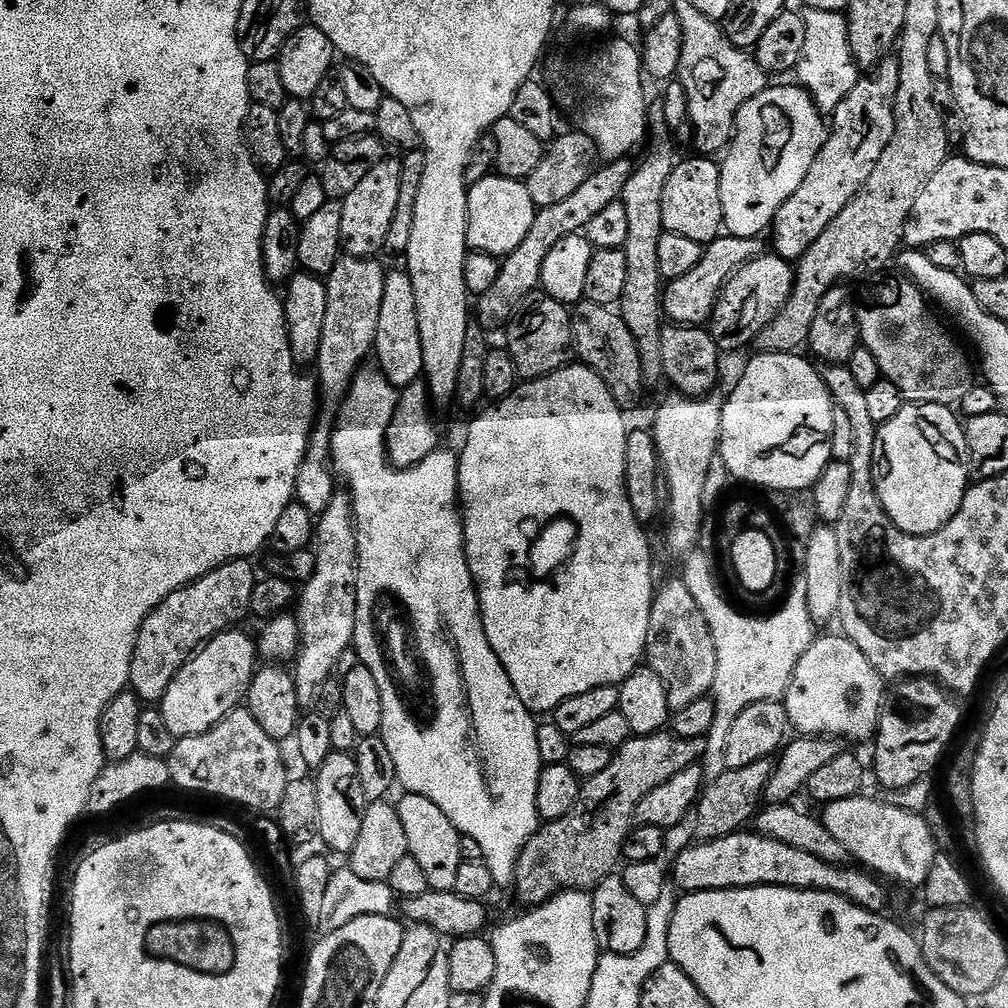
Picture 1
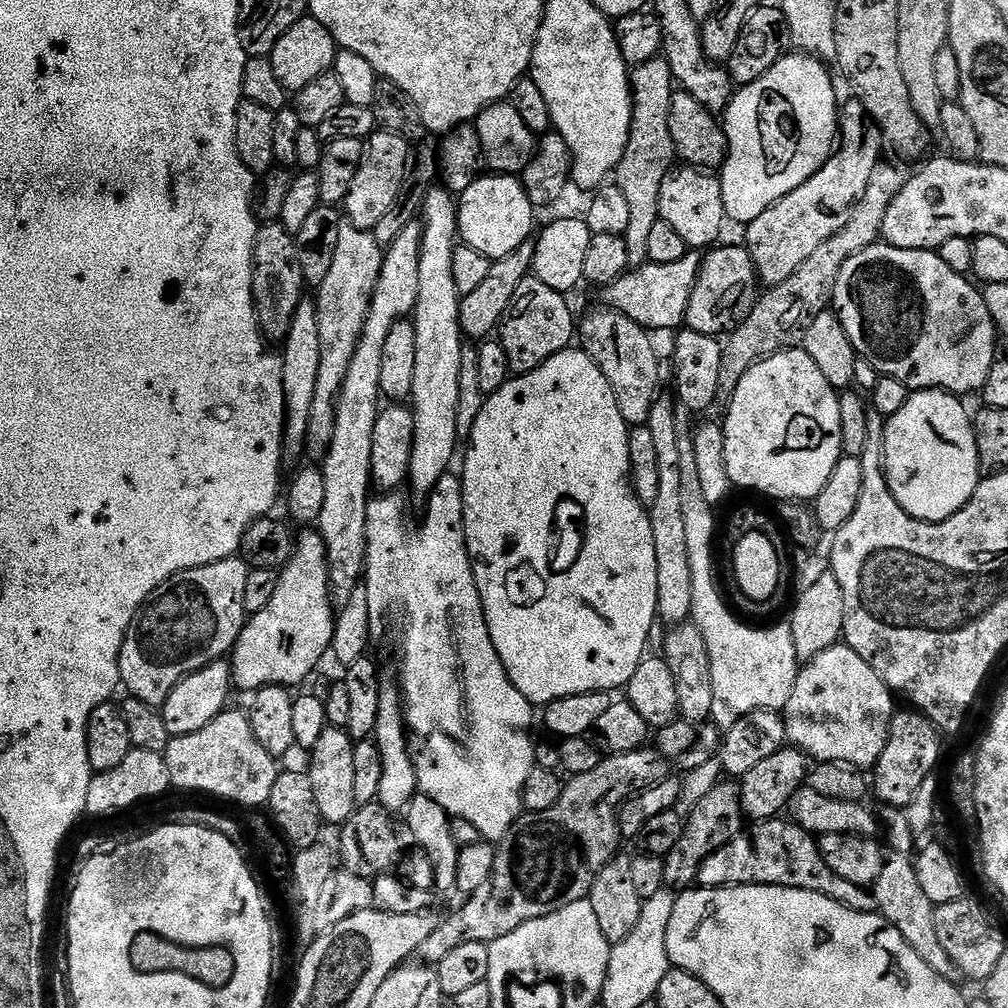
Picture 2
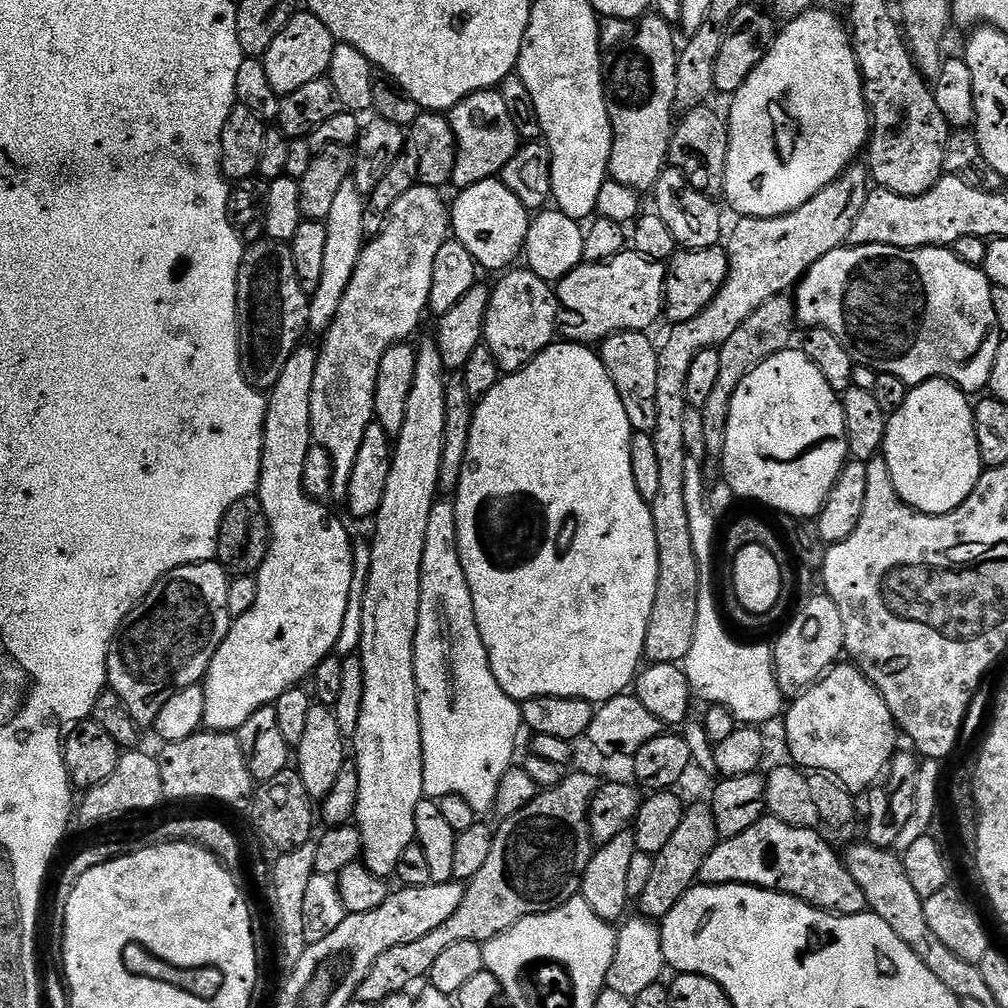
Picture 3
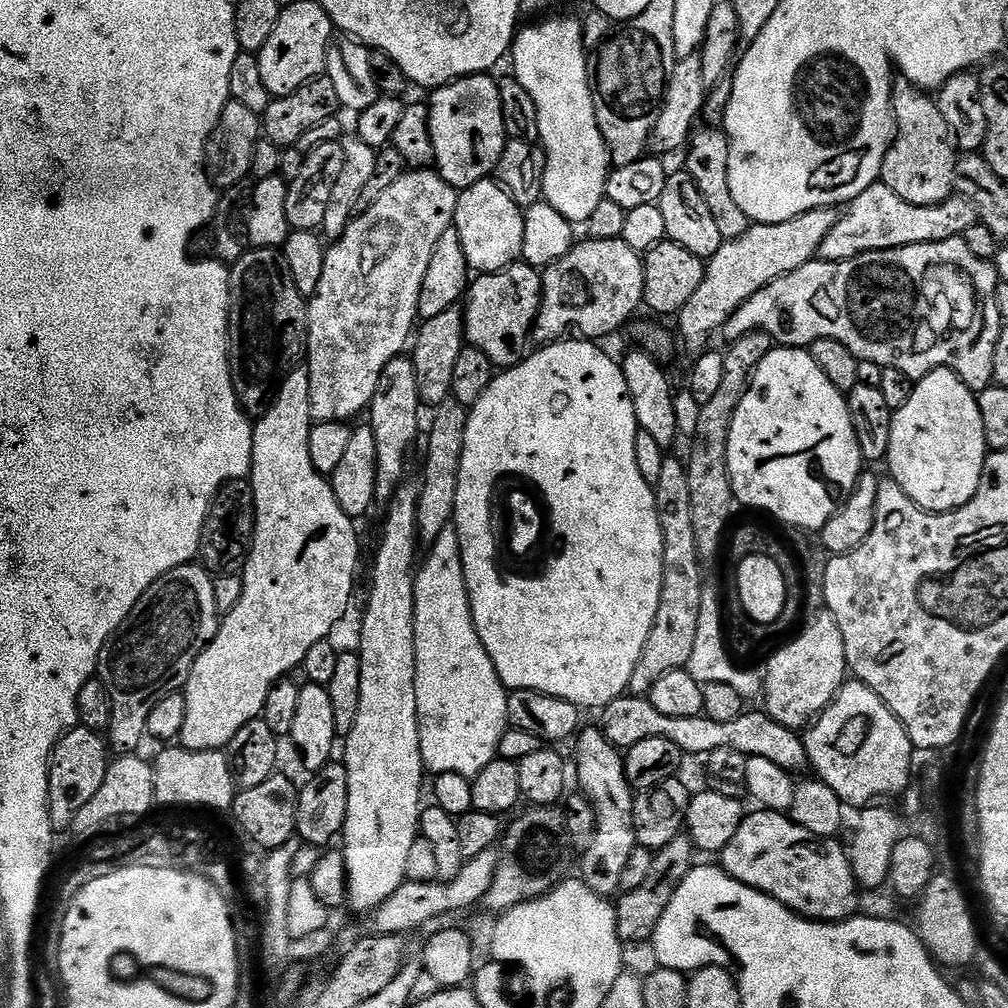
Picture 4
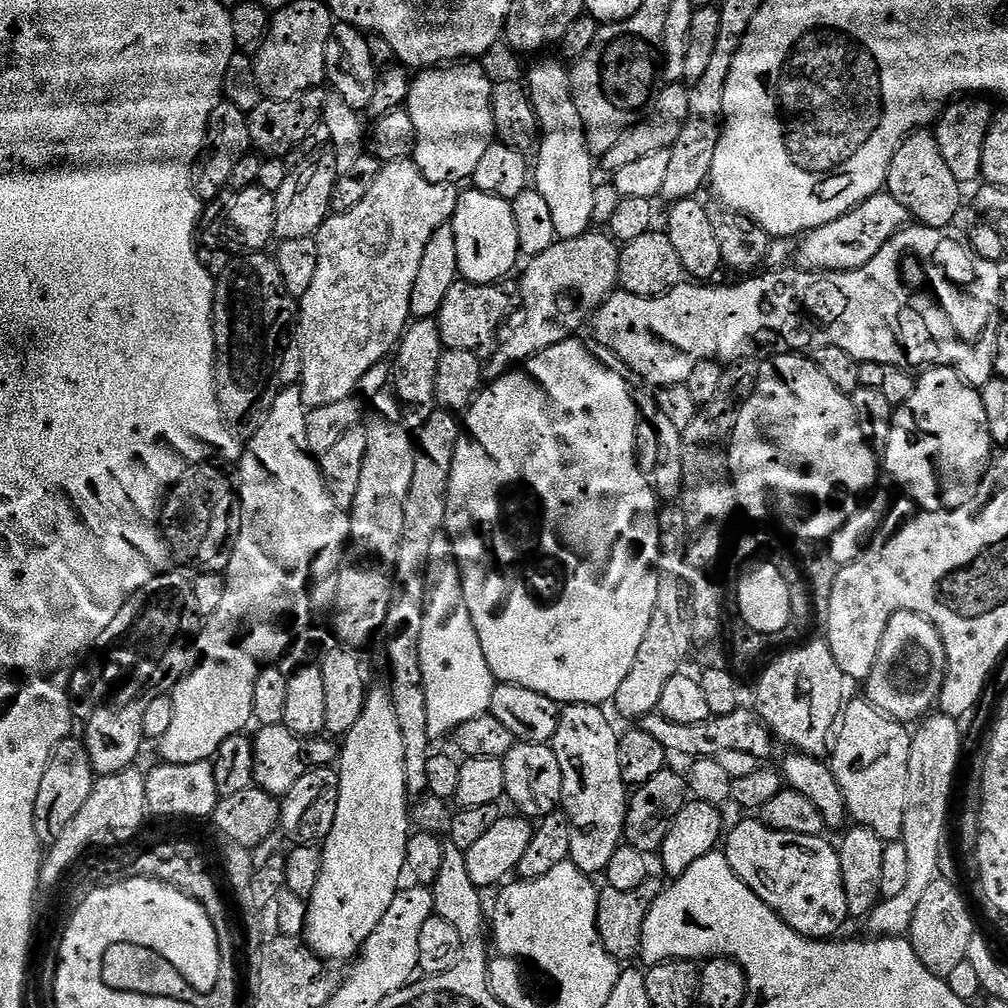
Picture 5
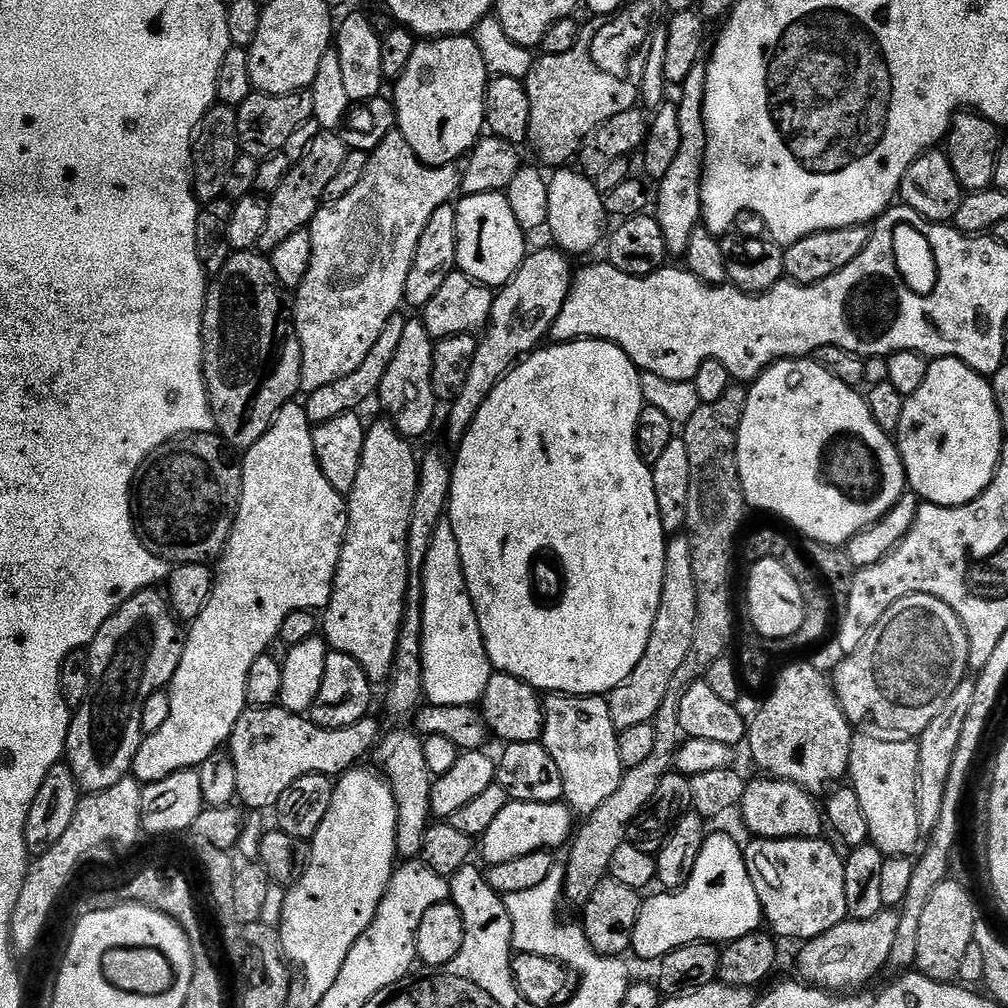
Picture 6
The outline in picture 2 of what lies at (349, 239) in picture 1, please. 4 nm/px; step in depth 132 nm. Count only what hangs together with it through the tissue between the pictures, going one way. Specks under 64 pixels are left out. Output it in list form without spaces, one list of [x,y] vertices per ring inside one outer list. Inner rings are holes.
[[[377,130],[368,137],[358,174],[354,174],[354,182],[350,182],[350,194],[346,194],[342,205],[347,223],[363,232],[372,232],[378,222],[382,222],[382,218],[386,218],[386,214],[394,210],[406,187],[406,177],[410,171],[408,148],[409,141],[396,133]]]

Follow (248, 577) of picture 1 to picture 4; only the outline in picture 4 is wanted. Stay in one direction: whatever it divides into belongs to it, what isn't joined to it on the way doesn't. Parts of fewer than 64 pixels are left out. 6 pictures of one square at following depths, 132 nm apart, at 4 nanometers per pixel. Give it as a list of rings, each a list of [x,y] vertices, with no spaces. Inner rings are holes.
[[[196,562],[183,564],[165,576],[159,576],[144,591],[142,598],[138,598],[134,610],[130,610],[122,626],[118,626],[115,634],[102,646],[96,663],[96,676],[106,686],[106,694],[110,694],[112,713],[106,736],[117,753],[132,754],[139,749],[136,747],[148,736],[150,710],[154,710],[162,698],[183,689],[184,683],[190,678],[194,662],[220,629],[222,614],[214,606],[213,579],[213,573]]]

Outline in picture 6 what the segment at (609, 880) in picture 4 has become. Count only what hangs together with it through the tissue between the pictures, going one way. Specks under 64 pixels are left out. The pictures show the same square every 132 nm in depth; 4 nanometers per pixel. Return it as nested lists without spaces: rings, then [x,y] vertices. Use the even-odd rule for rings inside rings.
[[[548,694],[543,697],[544,734],[542,743],[545,750],[554,758],[558,766],[558,774],[562,774],[564,787],[563,803],[572,809],[573,813],[587,818],[591,812],[598,810],[614,790],[622,782],[626,771],[622,758],[618,758],[618,730],[614,726],[614,718],[610,718],[610,706],[604,696],[565,696],[563,694]]]

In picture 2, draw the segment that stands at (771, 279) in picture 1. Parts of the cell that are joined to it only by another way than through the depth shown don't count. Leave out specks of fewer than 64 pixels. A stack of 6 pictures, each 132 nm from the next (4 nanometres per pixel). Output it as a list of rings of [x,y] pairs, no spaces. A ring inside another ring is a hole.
[[[728,244],[725,248],[716,246],[703,253],[700,272],[696,275],[684,315],[686,327],[698,330],[698,334],[723,337],[734,331],[748,317],[750,310],[754,310],[758,299],[758,273],[747,247],[737,244]]]

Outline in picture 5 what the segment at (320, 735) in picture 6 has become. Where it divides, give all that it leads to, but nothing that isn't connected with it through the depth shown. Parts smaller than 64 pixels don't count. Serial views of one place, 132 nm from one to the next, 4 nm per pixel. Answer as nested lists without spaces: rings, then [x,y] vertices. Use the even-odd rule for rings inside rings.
[[[266,724],[259,729],[261,732],[254,736],[254,784],[255,787],[266,790],[270,795],[282,798],[312,768],[332,766],[338,760],[337,745],[332,745],[331,739],[299,736],[283,724]]]

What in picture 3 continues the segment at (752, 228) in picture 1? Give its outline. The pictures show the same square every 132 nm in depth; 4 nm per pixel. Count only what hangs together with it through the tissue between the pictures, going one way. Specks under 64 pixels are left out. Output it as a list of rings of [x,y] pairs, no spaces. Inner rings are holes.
[[[819,6],[797,16],[795,20],[789,20],[777,31],[776,38],[772,45],[768,47],[764,57],[758,62],[758,66],[746,78],[746,82],[731,97],[732,109],[726,112],[726,123],[728,125],[728,169],[726,170],[726,182],[724,183],[723,199],[728,200],[728,204],[740,218],[757,216],[758,218],[774,218],[784,216],[787,212],[798,210],[814,194],[818,194],[830,182],[834,182],[843,174],[846,169],[857,163],[856,156],[865,151],[872,131],[872,117],[868,115],[868,103],[864,101],[864,79],[860,76],[860,67],[856,61],[856,55],[852,49],[852,37],[845,21],[840,20],[832,12],[823,12]]]

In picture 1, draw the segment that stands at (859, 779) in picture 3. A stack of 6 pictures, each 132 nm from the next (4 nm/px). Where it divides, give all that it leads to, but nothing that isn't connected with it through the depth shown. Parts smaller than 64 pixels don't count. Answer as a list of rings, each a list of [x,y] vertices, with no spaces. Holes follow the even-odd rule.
[[[843,634],[823,636],[813,640],[806,654],[802,654],[792,675],[788,693],[782,697],[789,725],[802,736],[827,736],[839,738],[844,742],[871,741],[880,726],[880,711],[884,708],[885,677],[881,676],[878,670],[874,670],[874,666],[870,666],[870,658],[866,658],[866,654],[862,654],[862,650],[858,650],[858,646],[850,642],[847,636]]]

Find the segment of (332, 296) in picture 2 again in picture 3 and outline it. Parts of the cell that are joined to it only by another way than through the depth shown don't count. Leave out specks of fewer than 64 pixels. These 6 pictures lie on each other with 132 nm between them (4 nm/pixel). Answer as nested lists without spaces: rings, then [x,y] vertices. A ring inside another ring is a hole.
[[[355,179],[342,182],[338,194],[330,209],[326,226],[326,251],[324,254],[322,278],[318,282],[318,290],[311,293],[308,302],[308,327],[314,333],[323,334],[334,322],[338,314],[338,306],[342,306],[342,294],[346,294],[346,286],[350,286],[350,278],[354,278],[354,270],[358,266],[358,258],[362,254],[366,237],[362,230],[362,218],[366,211],[366,196],[360,192]]]

